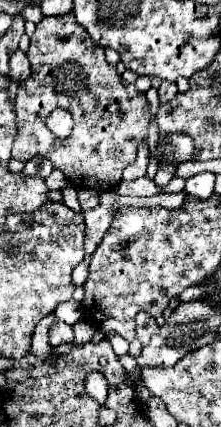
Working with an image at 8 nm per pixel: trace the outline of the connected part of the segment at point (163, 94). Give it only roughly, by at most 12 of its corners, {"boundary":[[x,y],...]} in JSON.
{"boundary":[[162,81],[158,97],[162,103],[174,99],[178,89],[172,81]]}

